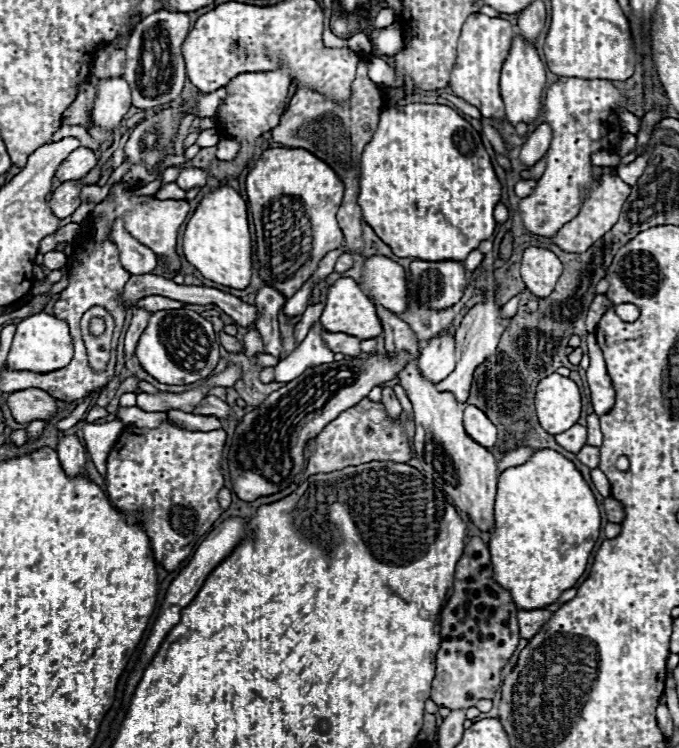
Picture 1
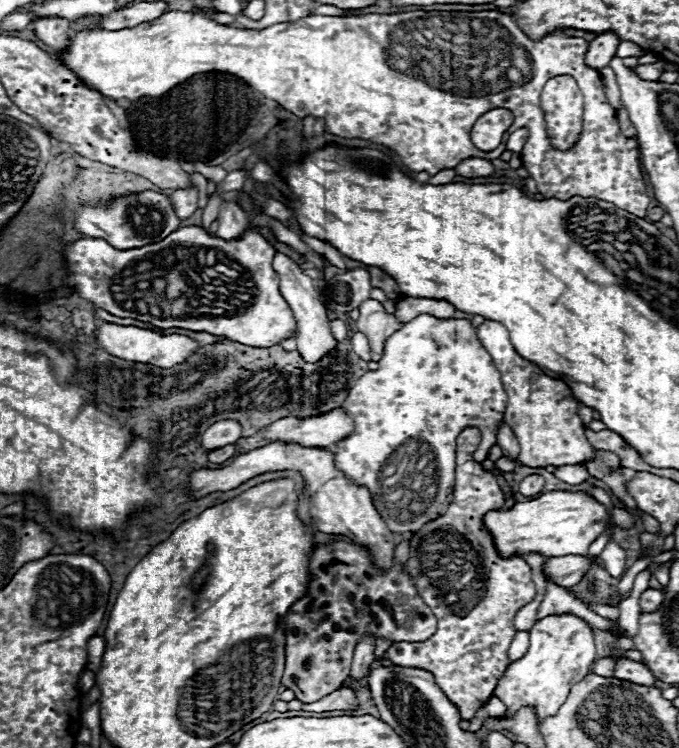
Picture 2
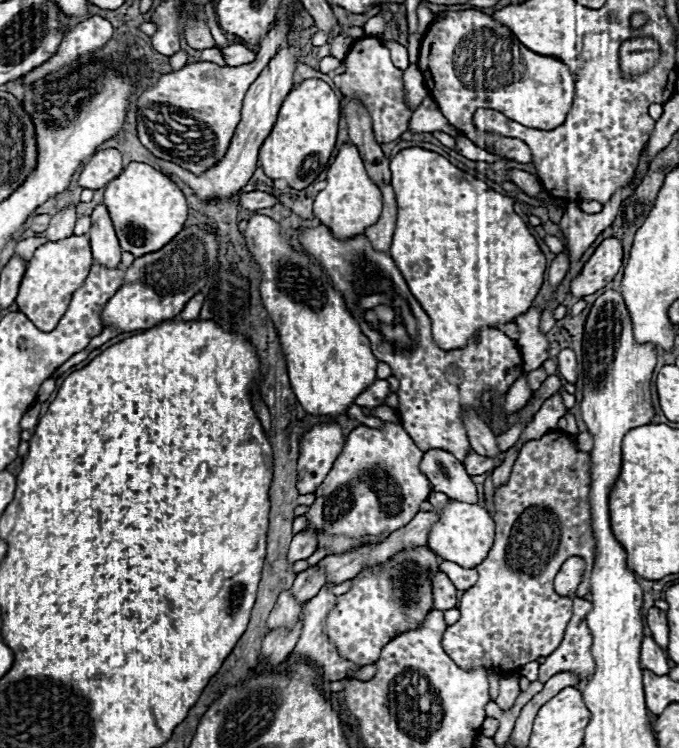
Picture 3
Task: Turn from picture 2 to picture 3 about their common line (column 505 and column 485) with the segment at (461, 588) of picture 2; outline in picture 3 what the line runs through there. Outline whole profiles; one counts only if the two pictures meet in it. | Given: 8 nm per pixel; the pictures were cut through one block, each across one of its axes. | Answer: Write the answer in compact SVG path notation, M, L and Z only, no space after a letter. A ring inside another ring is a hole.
M550 430L540 440L530 440L522 446L510 478L506 484L494 488L492 496L492 518L496 522L496 536L488 556L476 566L480 578L468 588L460 602L460 620L446 628L442 636L442 646L446 654L462 668L476 670L484 668L488 674L502 676L504 672L518 672L524 664L548 656L554 652L564 636L564 628L572 616L572 598L562 598L554 592L554 576L560 566L570 556L580 556L586 560L586 578L576 590L578 598L590 592L590 574L596 560L596 538L590 528L590 454L574 448L576 440L562 432ZM584 502L584 510L578 506ZM588 534L588 548L580 548L578 540Z

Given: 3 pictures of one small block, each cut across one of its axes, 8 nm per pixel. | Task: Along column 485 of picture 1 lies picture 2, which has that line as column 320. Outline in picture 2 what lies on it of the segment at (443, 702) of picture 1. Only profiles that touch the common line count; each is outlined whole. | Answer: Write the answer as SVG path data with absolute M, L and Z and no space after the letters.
M330 540L324 544L316 544L316 548L310 552L308 592L306 596L302 596L302 600L296 600L290 606L290 612L286 612L286 616L282 616L282 628L286 628L286 646L284 646L286 668L282 674L282 686L290 688L296 694L296 700L304 704L316 702L322 696L332 694L346 682L350 674L350 660L354 648L362 636L370 634L374 636L374 640L386 638L390 642L422 642L432 636L422 634L422 628L432 632L434 626L436 618L432 610L418 596L418 590L414 588L408 570L402 568L398 560L394 560L392 568L382 574L380 570L374 568L368 548L344 540Z

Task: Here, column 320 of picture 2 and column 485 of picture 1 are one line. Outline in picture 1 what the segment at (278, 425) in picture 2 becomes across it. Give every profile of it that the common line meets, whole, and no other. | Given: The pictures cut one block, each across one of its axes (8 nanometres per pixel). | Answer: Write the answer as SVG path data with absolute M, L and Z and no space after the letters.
M466 406L464 428L468 436L472 436L472 440L476 440L478 444L484 444L486 448L492 448L496 444L496 438L498 438L496 426L488 420L488 416L484 416L484 412L480 412L480 408Z

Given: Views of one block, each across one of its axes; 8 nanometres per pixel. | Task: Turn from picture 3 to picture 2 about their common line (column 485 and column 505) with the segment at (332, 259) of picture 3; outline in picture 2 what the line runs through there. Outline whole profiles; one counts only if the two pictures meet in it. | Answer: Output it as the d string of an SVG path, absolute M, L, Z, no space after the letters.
M492 320L482 322L478 326L478 340L486 348L486 352L490 352L508 396L504 420L512 428L520 444L518 462L530 468L544 468L562 464L582 464L590 460L596 450L588 444L584 436L584 424L578 416L578 402L572 398L570 388L562 380L546 376L536 364L524 360L512 348L508 330L502 324Z

